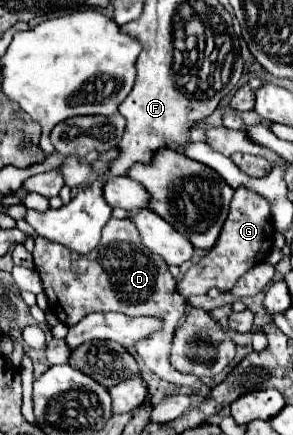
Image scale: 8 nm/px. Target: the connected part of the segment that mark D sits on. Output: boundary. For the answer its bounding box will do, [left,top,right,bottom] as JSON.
[33,218,211,398]

